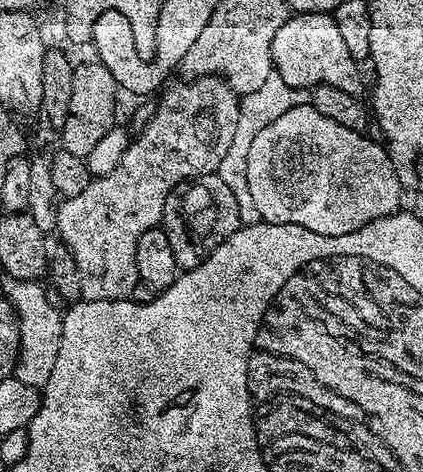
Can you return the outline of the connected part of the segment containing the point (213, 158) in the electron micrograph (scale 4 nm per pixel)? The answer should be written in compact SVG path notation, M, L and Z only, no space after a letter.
M197 77L187 79L182 82L184 85L175 85L164 88L161 95L164 101L160 103L159 110L156 108L152 112L151 120L138 130L139 138L132 140L128 144L125 155L121 155L121 163L117 163L117 167L113 167L113 171L109 171L109 175L104 177L96 177L89 183L89 187L85 187L85 191L81 191L81 195L73 195L72 197L60 200L58 203L59 210L55 213L55 225L59 228L57 234L58 240L63 241L66 245L66 252L71 253L73 267L79 273L79 293L84 301L121 301L132 296L131 293L135 289L135 285L140 284L139 276L135 271L135 247L137 239L141 239L141 235L145 235L145 231L156 228L163 220L163 208L165 207L165 199L170 193L175 192L184 183L190 183L196 179L207 179L218 170L221 159L225 159L225 151L229 147L229 143L233 139L233 131L237 115L239 114L240 98L232 92L223 81L216 77Z

